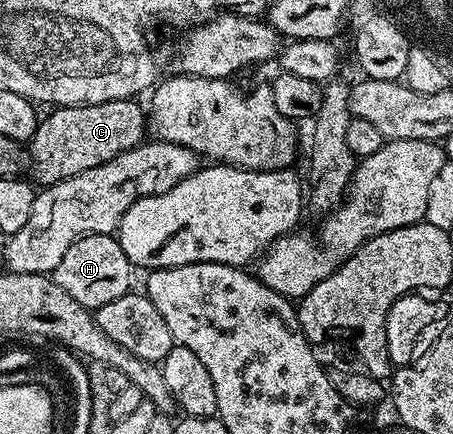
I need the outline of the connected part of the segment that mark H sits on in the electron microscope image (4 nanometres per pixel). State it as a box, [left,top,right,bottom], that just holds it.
[51,234,134,310]

